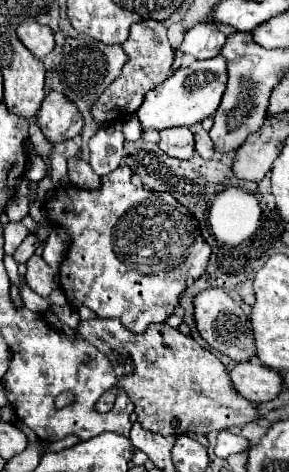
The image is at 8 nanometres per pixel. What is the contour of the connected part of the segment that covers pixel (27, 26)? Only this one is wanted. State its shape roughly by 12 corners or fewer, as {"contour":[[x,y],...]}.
{"contour":[[37,21],[17,25],[19,41],[43,59],[55,47],[53,33]]}

